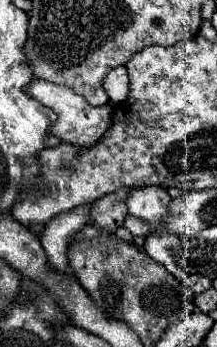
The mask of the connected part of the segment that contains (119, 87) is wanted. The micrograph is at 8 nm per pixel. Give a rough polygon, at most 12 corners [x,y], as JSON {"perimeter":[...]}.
{"perimeter":[[125,66],[113,68],[103,88],[113,104],[127,98]]}

